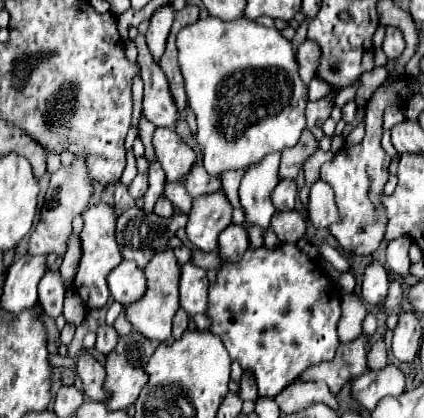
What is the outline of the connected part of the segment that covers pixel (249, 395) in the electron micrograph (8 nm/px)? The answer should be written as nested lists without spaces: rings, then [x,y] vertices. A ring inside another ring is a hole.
[[[243,372],[243,376],[241,376],[241,382],[239,382],[239,396],[241,396],[243,400],[253,400],[253,402],[259,398],[257,388],[255,388],[255,380],[253,380],[253,376],[247,374],[247,372]]]

